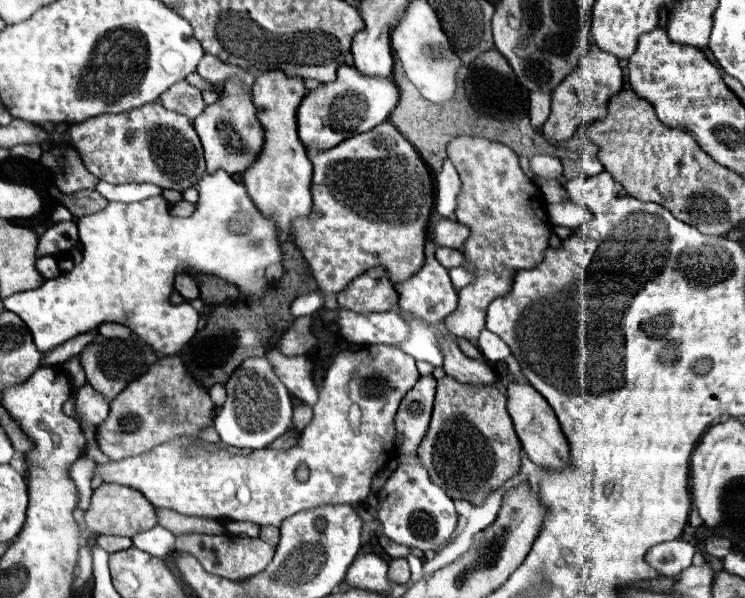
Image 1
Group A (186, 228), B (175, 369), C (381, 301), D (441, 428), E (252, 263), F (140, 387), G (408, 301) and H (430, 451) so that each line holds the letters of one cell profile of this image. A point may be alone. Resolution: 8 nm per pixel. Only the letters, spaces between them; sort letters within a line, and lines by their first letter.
A E
B F
C
D H
G

